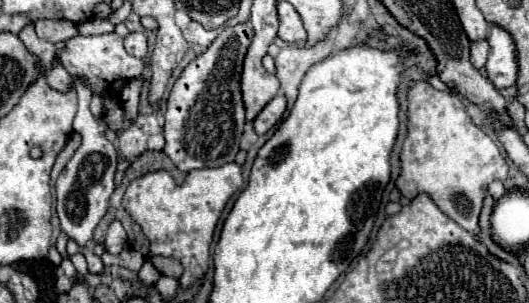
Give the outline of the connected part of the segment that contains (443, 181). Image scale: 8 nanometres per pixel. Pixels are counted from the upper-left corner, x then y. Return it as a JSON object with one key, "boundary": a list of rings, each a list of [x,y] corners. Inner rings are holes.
{"boundary":[[[411,81],[407,101],[407,137],[399,155],[401,173],[395,181],[397,189],[407,199],[427,193],[447,217],[477,235],[477,219],[487,185],[495,179],[505,181],[509,171],[499,145],[471,123],[457,93],[437,91],[425,81]]]}

